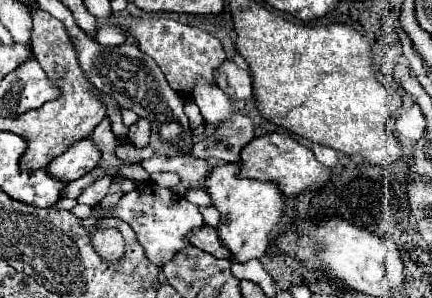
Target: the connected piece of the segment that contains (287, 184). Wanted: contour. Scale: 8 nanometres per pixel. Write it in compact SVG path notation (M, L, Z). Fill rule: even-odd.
M268 133L250 141L240 153L240 165L242 165L240 177L270 179L278 183L282 193L288 197L296 197L304 191L316 191L324 187L324 183L328 183L328 175L332 175L332 169L322 165L314 157L312 149L308 149L306 145L300 145L286 133Z

